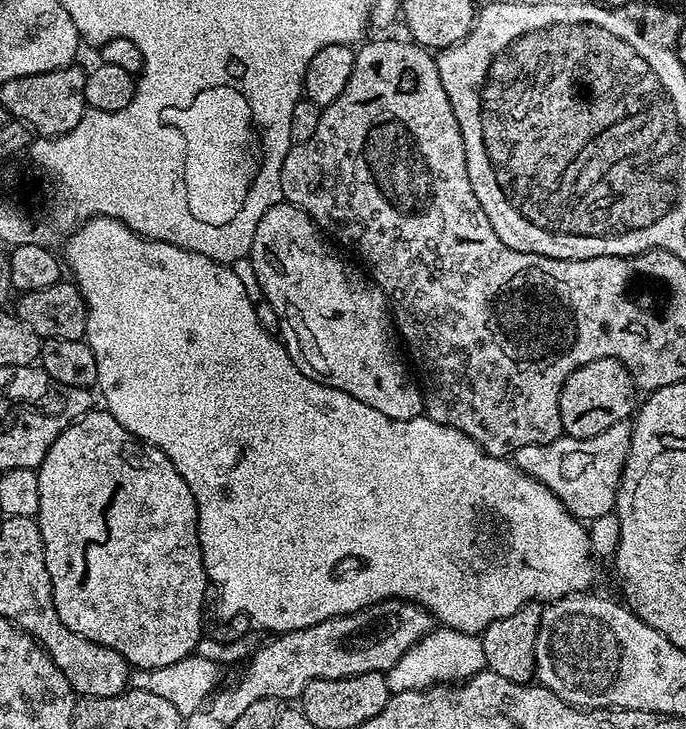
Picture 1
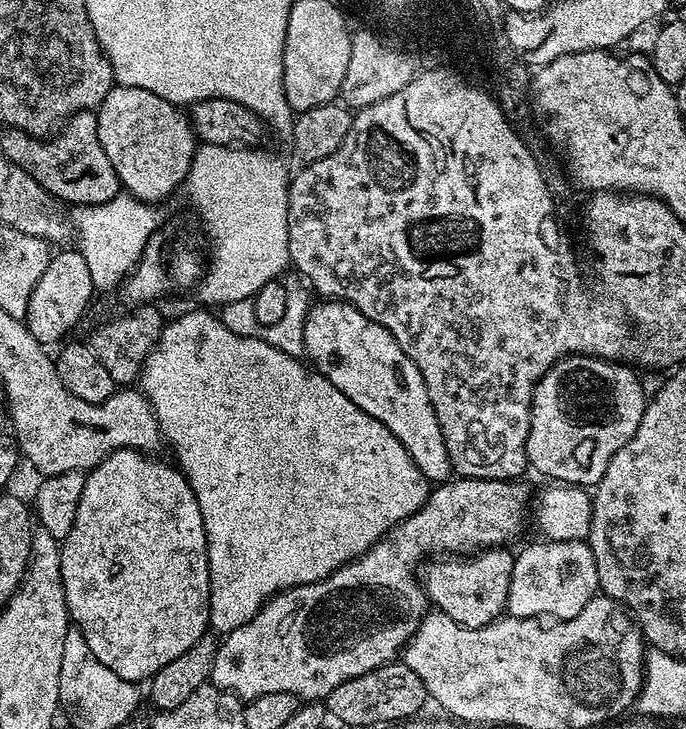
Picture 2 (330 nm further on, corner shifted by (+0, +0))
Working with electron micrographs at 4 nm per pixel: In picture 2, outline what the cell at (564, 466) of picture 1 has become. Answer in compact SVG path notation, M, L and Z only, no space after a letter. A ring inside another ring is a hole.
M469 476L463 478L449 478L444 481L442 484L437 484L435 487L429 491L428 501L422 505L420 509L418 509L414 515L408 516L404 519L404 521L395 528L392 529L391 533L384 537L383 540L380 540L376 545L370 549L369 552L364 552L360 555L357 560L352 560L348 564L343 564L343 566L338 569L336 572L331 572L331 574L325 578L325 580L319 580L318 582L314 582L313 584L299 584L296 588L288 588L284 592L278 592L275 596L272 597L268 603L262 606L262 610L258 614L254 614L254 618L250 618L250 622L246 622L246 626L238 626L238 630L234 630L233 632L227 633L219 641L216 657L214 658L214 670L212 671L211 683L215 684L217 688L220 689L221 692L232 692L234 695L239 696L241 700L247 702L253 700L254 698L258 698L262 694L282 694L283 692L289 692L290 694L294 694L297 696L302 702L320 702L323 701L330 694L330 690L334 690L334 686L342 686L342 682L346 682L350 678L358 678L362 674L366 674L370 670L374 670L378 666L382 666L383 664L387 664L389 662L395 661L397 657L401 655L404 651L405 644L411 640L412 635L418 631L420 628L420 623L424 621L424 617L428 615L430 611L430 601L427 596L424 594L424 590L421 584L421 581L418 579L418 569L421 567L420 560L427 561L429 558L435 557L437 554L475 554L486 548L498 548L501 546L511 545L511 540L516 540L520 536L520 531L524 528L524 519L529 519L530 516L530 500L528 504L528 488L521 482L519 479L515 480L475 480L474 478L470 478Z

